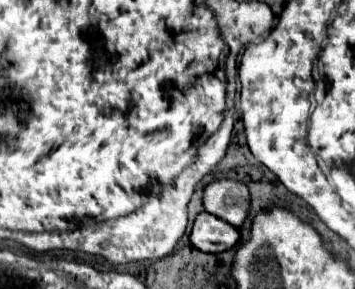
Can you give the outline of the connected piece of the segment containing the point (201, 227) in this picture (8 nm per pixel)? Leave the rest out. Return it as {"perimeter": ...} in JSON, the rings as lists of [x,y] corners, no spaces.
{"perimeter":[[[206,211],[198,213],[192,231],[190,231],[190,245],[204,253],[222,253],[232,249],[240,241],[240,231],[226,221],[210,215]]]}

